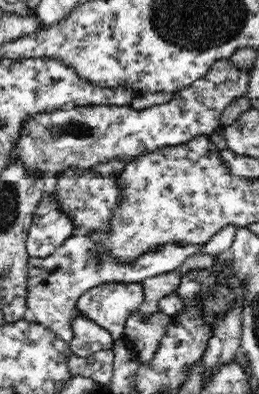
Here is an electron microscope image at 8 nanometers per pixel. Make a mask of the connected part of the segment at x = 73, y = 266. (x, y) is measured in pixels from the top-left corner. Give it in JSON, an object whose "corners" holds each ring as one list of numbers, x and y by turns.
{"corners":[[233,224,223,226,205,244,181,244,180,242,161,244,155,250,143,252,131,263,117,261,117,258,110,254,110,250,104,244,91,240,88,234,75,233,66,238,63,244,48,257,30,257,27,268,29,300,26,301,25,320,50,328,59,338,69,343,74,335,72,322,77,314,77,298,83,292,100,284,140,283,146,278,179,269,186,258,194,254,201,253,218,257,219,254,232,247,236,228,237,226,233,226]]}

